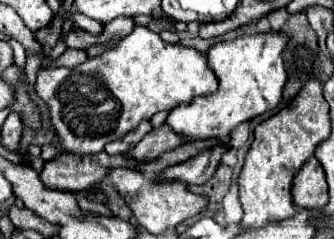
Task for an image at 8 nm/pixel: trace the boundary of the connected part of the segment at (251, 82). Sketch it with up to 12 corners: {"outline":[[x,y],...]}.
{"outline":[[279,32],[209,48],[213,94],[179,104],[185,142],[229,138],[281,102]]}

